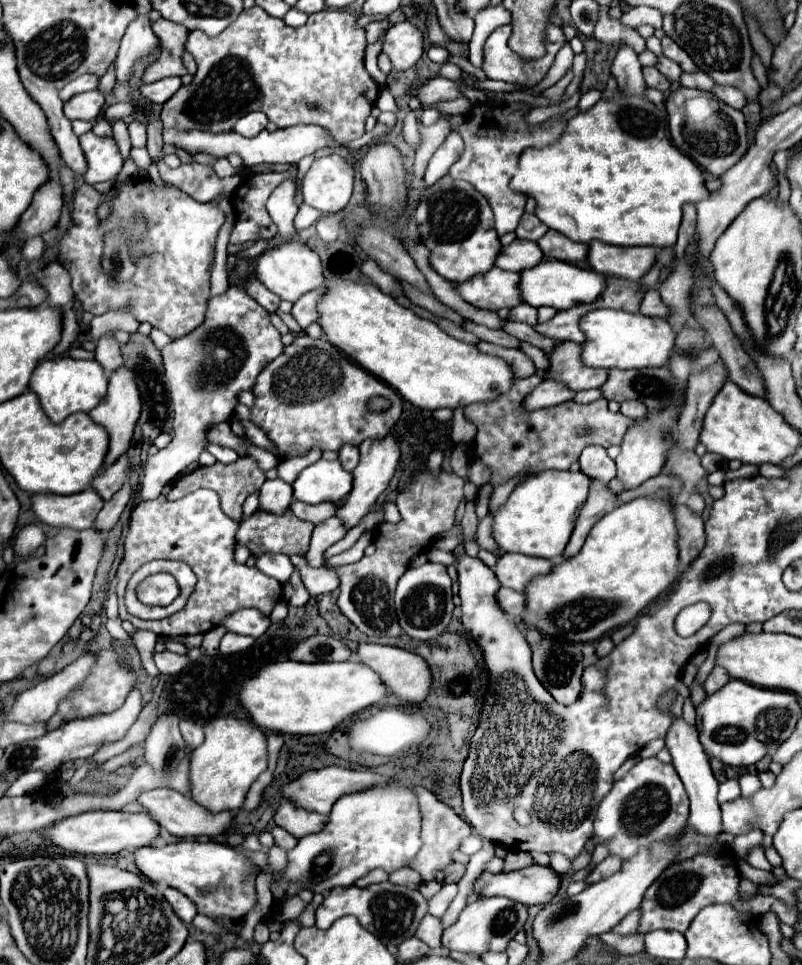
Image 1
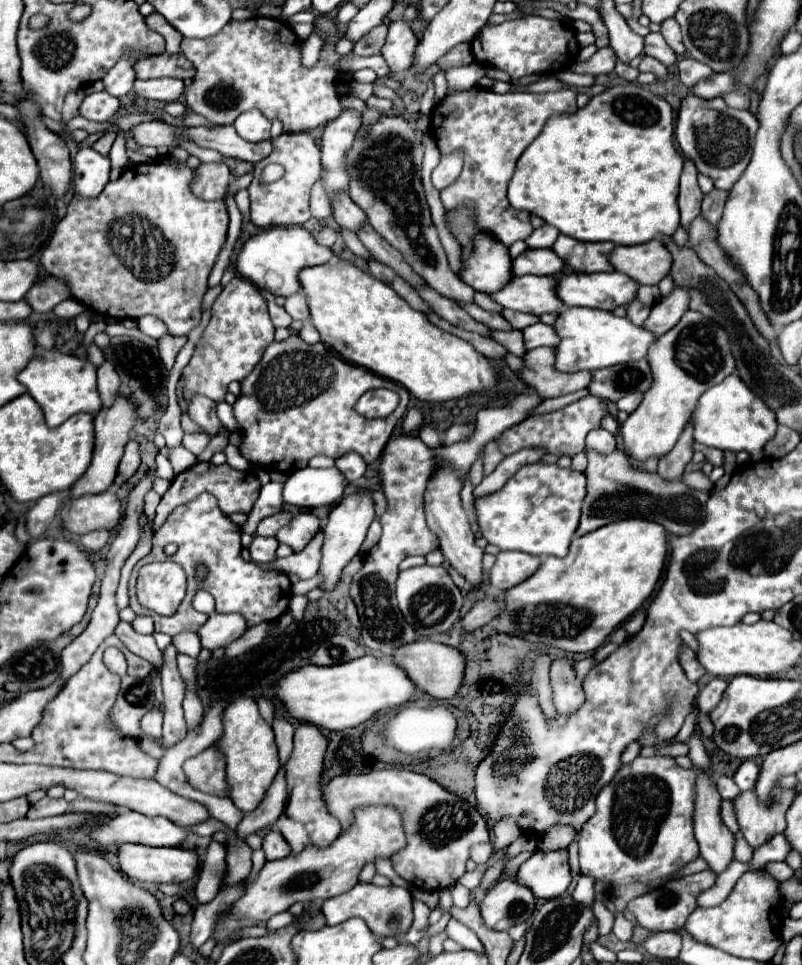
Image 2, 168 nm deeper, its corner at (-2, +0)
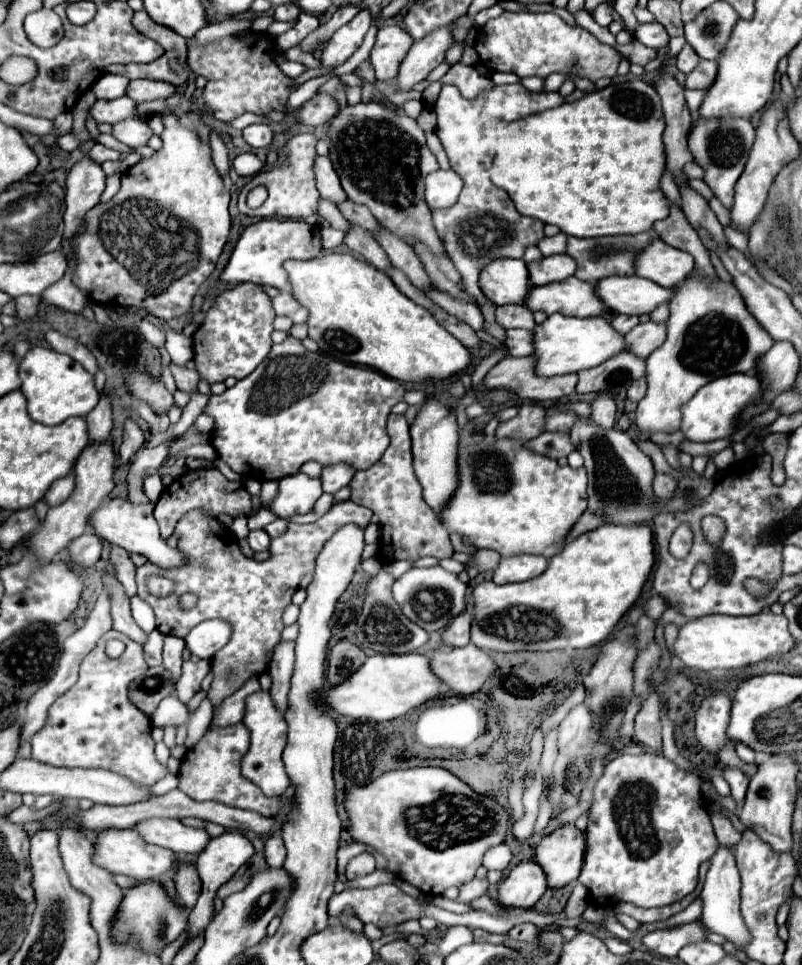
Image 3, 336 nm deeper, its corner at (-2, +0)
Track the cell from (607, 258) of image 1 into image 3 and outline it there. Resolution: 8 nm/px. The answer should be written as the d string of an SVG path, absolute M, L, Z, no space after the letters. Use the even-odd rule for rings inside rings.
M660 238L650 240L650 244L634 260L636 274L656 282L662 288L674 288L684 282L692 266L694 260L690 254L666 246Z

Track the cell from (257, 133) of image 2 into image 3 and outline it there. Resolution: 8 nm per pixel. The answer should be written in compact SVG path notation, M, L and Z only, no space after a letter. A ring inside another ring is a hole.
M250 124L244 130L244 140L252 148L268 148L272 146L272 128L268 124Z

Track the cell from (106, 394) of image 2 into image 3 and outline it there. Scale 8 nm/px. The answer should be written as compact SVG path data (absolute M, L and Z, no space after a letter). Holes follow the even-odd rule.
M106 390L100 392L98 406L86 416L88 422L88 434L90 442L102 442L108 440L112 430L112 398Z

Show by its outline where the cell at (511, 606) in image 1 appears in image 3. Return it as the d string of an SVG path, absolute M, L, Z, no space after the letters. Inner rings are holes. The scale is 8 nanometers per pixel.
M462 612L454 622L446 628L442 640L446 646L466 646L470 644L470 626L472 626L472 612Z

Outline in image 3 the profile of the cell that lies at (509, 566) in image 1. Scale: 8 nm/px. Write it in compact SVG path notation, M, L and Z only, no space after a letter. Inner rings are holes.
M518 554L500 558L492 582L496 584L508 584L508 582L524 582L530 578L536 578L546 570L548 560L534 554Z

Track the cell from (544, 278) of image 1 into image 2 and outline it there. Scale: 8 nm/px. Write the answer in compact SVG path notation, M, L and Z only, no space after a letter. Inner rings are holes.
M622 272L610 274L564 274L558 294L566 306L614 310L636 300L640 284Z

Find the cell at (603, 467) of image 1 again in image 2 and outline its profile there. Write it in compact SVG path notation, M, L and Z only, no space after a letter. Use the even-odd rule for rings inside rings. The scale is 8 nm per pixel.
M604 428L590 430L590 434L586 436L586 446L596 450L596 452L610 454L610 452L616 450L616 438L608 430L604 430Z

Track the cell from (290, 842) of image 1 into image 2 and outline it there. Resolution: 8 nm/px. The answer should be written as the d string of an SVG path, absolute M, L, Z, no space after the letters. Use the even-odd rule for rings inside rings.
M272 830L264 836L264 844L262 844L262 850L266 852L266 860L280 860L280 858L286 858L290 854L290 846L288 842L282 838L280 832Z

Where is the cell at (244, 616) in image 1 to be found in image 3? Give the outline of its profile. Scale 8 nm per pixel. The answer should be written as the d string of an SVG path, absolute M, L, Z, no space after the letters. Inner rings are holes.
M214 618L214 620L206 620L194 626L192 632L184 640L194 656L210 660L220 648L228 644L230 636L232 636L230 622Z

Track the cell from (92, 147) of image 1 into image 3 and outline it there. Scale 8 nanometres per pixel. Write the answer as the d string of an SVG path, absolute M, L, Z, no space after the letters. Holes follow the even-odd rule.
M88 156L78 160L68 178L66 178L66 212L64 212L64 238L72 238L80 224L84 214L94 208L100 202L100 196L104 192L106 174L102 166Z

